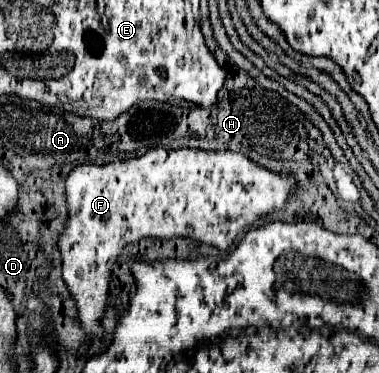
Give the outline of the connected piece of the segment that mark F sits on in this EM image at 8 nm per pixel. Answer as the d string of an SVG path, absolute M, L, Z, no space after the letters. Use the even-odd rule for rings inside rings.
M152 147L142 157L120 159L108 165L82 165L76 167L66 179L68 225L60 237L62 251L62 277L68 283L70 295L80 311L80 323L88 335L104 335L100 325L108 301L108 273L128 243L140 237L176 237L190 235L194 241L204 241L220 249L228 249L240 229L260 221L272 209L286 205L294 189L290 175L270 173L268 169L252 163L246 155L234 151L202 151L202 149L166 149Z

